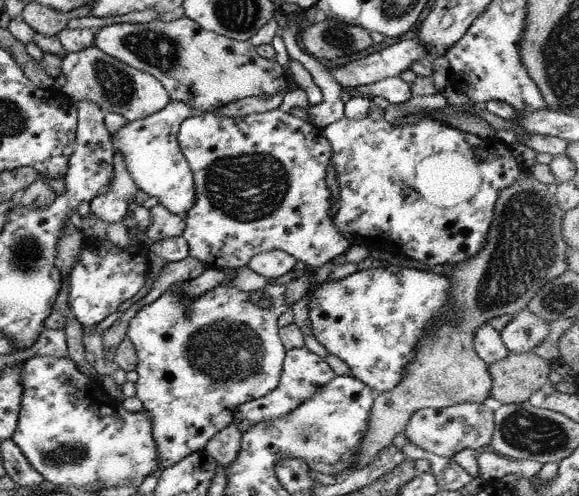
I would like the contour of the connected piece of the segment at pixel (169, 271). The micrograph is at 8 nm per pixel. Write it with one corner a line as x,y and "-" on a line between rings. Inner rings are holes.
190,256
177,262
165,263
159,275
154,279
150,291
138,301
139,308
156,301
169,286
190,282
206,269
197,259

